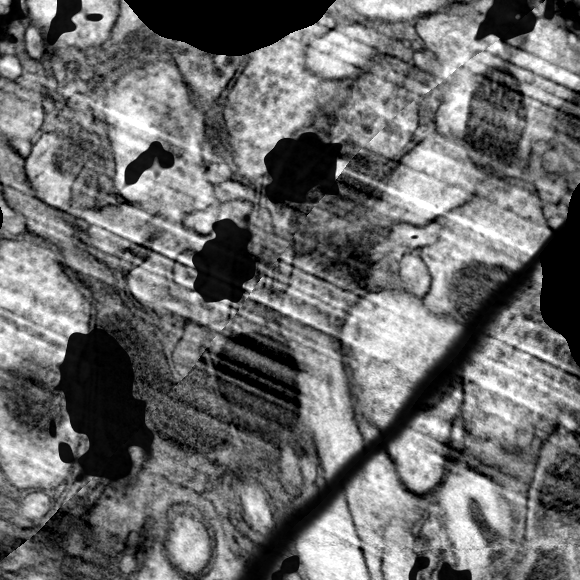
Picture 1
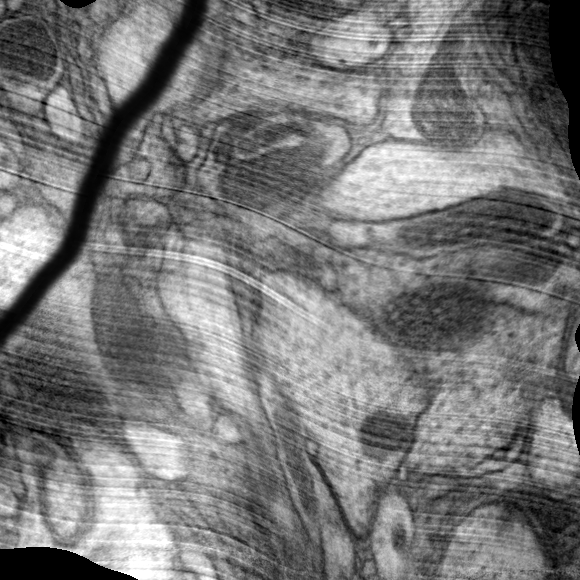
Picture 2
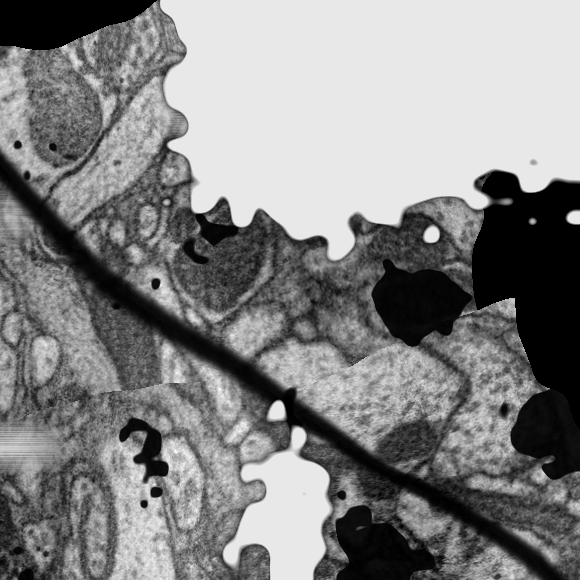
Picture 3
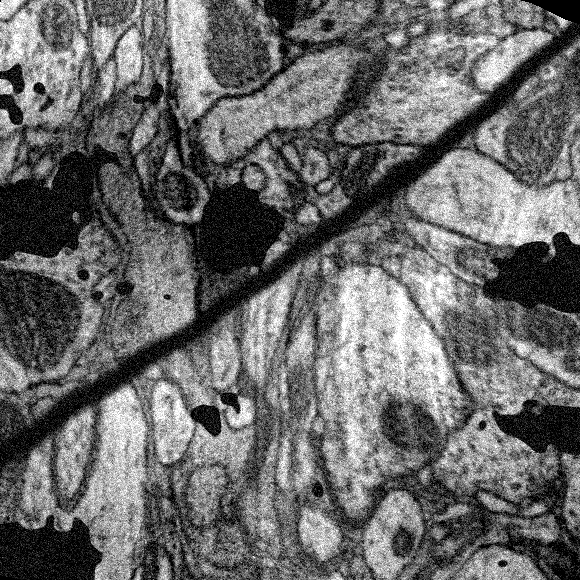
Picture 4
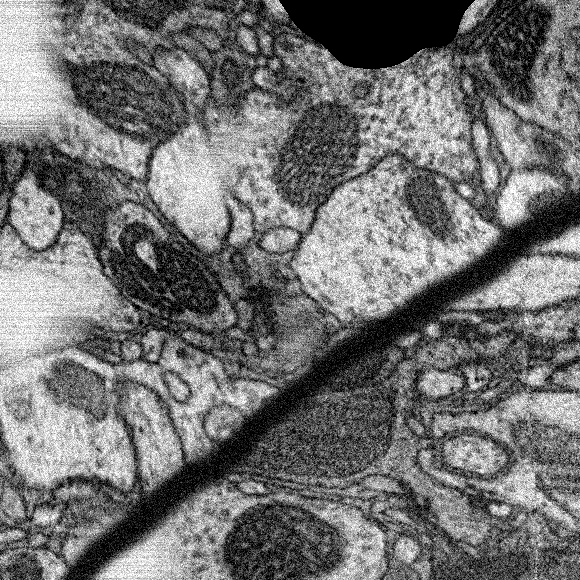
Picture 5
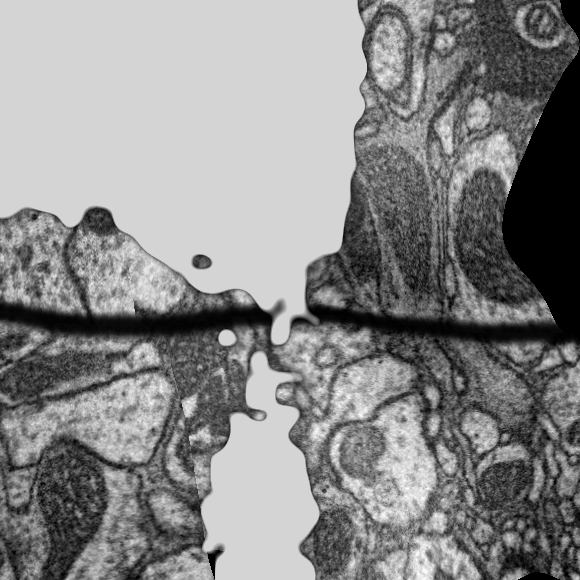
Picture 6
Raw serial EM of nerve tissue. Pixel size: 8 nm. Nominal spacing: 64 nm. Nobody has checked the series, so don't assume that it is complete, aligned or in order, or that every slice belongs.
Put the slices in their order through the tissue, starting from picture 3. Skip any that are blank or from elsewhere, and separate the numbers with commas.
3, 4, 2, 6, 5, 1

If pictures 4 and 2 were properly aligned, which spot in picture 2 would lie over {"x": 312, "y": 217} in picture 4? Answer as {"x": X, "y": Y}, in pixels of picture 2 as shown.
{"x": 190, "y": 191}

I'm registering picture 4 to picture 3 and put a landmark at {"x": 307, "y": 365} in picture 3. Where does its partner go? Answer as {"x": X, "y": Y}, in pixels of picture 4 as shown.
{"x": 391, "y": 293}

